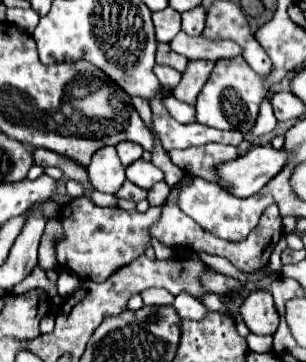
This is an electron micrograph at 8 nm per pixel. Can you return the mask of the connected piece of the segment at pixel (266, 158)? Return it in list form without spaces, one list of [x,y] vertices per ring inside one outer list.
[[[255,146],[245,156],[221,164],[217,168],[217,176],[231,186],[229,194],[247,198],[257,194],[275,174],[279,174],[287,160],[289,154],[285,150],[275,150],[273,146]]]

